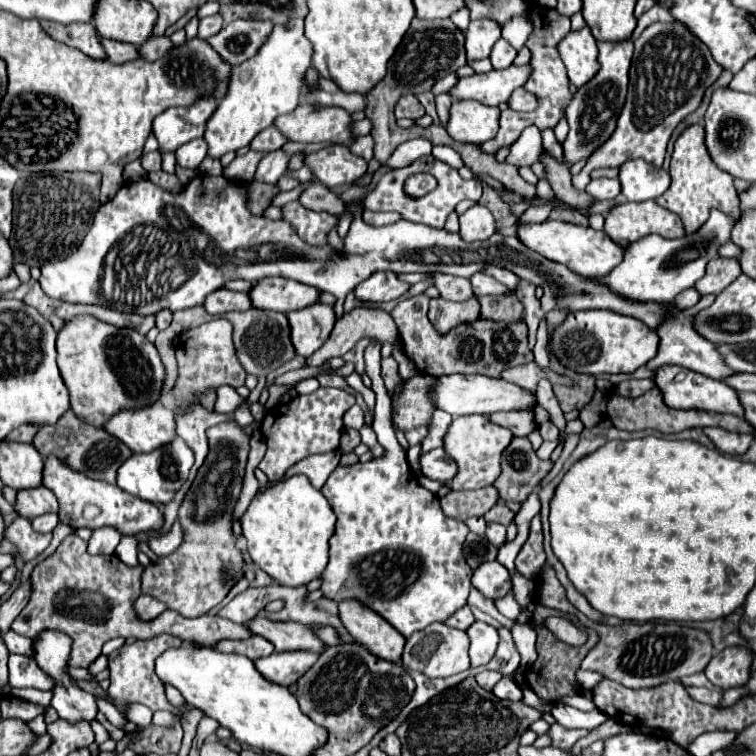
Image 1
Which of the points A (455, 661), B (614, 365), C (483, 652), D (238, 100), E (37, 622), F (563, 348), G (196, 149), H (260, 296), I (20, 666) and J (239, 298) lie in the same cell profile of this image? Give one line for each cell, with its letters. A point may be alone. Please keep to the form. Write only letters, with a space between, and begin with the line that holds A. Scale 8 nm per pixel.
A
B F
C
D
E
G
H
I
J

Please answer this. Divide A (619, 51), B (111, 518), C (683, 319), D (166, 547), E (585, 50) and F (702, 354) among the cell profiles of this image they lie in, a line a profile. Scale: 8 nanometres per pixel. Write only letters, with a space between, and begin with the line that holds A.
A
B
C F
D
E

